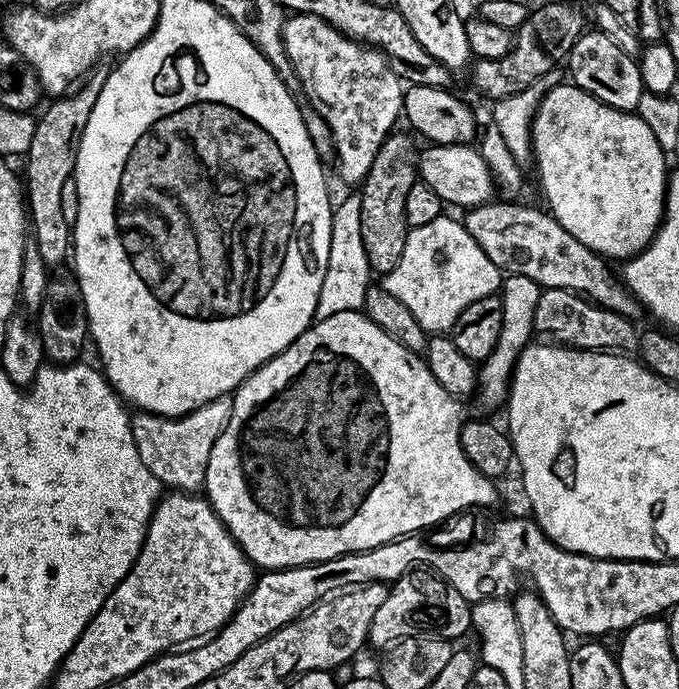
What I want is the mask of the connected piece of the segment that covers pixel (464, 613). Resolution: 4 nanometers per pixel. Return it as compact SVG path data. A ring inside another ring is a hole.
M413 570L389 587L386 602L374 622L370 622L368 644L371 647L387 649L404 636L435 634L445 638L457 638L470 632L472 628L472 605L454 586L450 586L443 576L431 570Z

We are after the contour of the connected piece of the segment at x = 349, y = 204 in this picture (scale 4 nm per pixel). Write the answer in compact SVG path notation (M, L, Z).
M358 192L335 205L331 218L330 257L327 258L326 275L322 280L314 318L325 320L336 313L359 311L365 302L372 278L369 260L362 243L361 196Z

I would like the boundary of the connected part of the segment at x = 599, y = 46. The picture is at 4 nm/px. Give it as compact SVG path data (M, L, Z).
M595 30L581 32L568 52L566 68L572 71L571 83L594 94L594 98L606 102L606 106L623 112L636 110L639 99L646 91L639 63L630 54L626 54L626 50L621 50L613 40L606 38L606 34Z

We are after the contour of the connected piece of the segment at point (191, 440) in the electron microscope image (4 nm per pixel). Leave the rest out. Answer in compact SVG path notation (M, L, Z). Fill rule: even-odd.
M219 396L214 402L206 402L206 406L198 406L185 416L156 416L153 412L137 411L130 423L134 434L134 446L138 446L138 458L146 462L146 470L160 480L165 489L196 494L203 489L206 478L206 466L210 462L210 450L214 450L214 442L218 442L218 434L226 430L226 422L230 422L232 396Z

